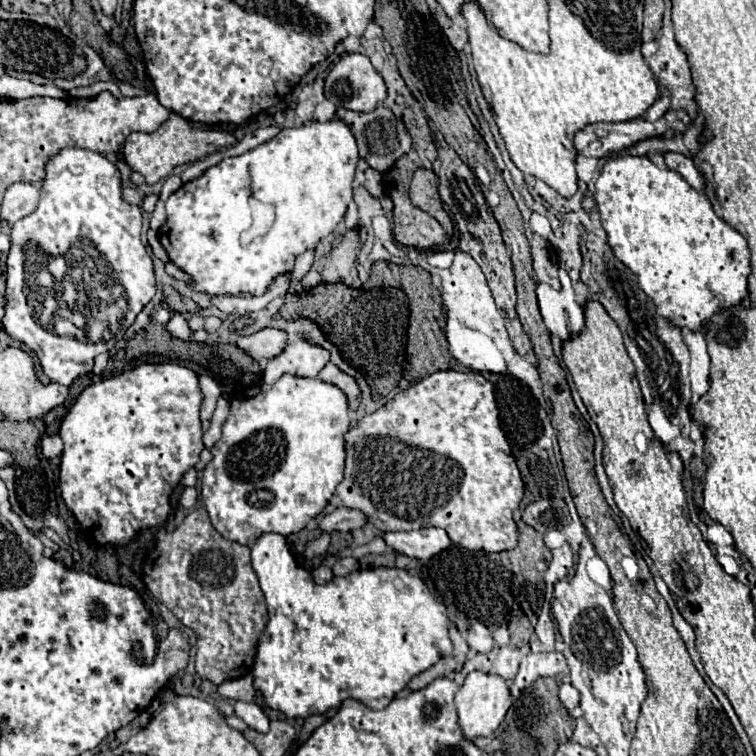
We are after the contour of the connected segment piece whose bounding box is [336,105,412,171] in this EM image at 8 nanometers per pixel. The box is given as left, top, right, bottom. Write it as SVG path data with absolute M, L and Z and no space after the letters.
M378 105L372 113L358 113L358 111L350 111L350 109L338 109L336 117L340 117L342 121L348 123L348 127L352 129L352 133L356 137L356 143L358 143L358 149L360 149L360 157L376 171L390 169L402 155L406 155L410 151L412 137L406 131L406 125L402 123L402 119L398 119L384 105Z

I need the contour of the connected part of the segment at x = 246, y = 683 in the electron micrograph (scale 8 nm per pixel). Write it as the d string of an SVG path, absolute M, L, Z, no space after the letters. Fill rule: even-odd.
M252 675L232 679L232 681L218 685L218 693L222 697L230 697L230 699L236 699L236 701L252 701L254 695L256 695L256 689L254 689L252 683L254 683Z

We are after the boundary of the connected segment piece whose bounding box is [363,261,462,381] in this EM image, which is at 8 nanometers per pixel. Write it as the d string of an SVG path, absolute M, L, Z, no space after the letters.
M377 261L371 268L369 280L363 285L364 289L381 287L395 287L404 289L406 296L410 299L409 327L407 331L406 356L408 359L408 369L410 369L410 379L418 381L422 377L428 377L436 371L444 369L454 369L462 371L462 365L454 361L454 357L448 351L448 341L446 341L446 331L444 331L444 309L442 309L442 299L440 291L434 287L432 277L426 269L414 265L397 265L386 261Z

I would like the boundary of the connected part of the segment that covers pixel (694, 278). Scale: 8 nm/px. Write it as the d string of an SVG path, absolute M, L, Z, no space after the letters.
M614 157L602 169L596 181L598 213L608 233L608 245L618 261L622 261L638 277L640 289L654 301L656 313L674 327L706 333L712 315L726 307L738 307L748 293L750 251L746 239L720 219L706 195L694 191L676 171L658 167L648 157Z

